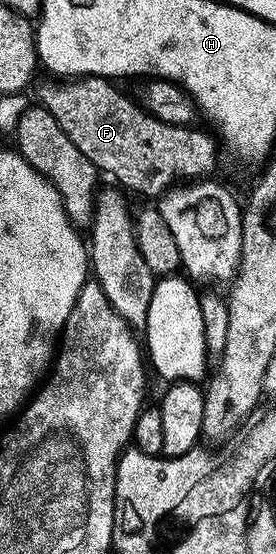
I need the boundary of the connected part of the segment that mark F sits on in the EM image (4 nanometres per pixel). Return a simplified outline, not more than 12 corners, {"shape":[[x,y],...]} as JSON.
{"shape":[[109,78],[37,101],[123,191],[213,175],[209,133],[156,120]]}

